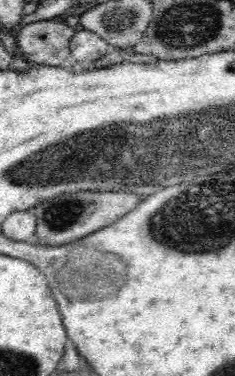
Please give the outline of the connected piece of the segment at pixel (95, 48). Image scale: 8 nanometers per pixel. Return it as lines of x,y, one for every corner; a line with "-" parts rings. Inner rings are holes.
87,29
76,31
71,37
71,41
69,41
71,57
79,61
79,63
95,61
103,57
111,48
111,45
102,37
99,37
99,34

